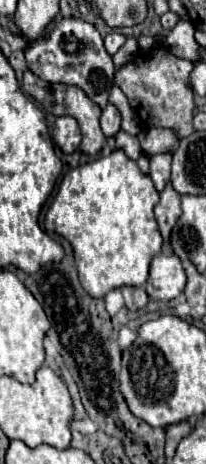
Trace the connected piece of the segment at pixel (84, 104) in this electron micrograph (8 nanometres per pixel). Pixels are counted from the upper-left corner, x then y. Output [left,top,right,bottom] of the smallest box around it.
[23,70,105,156]

